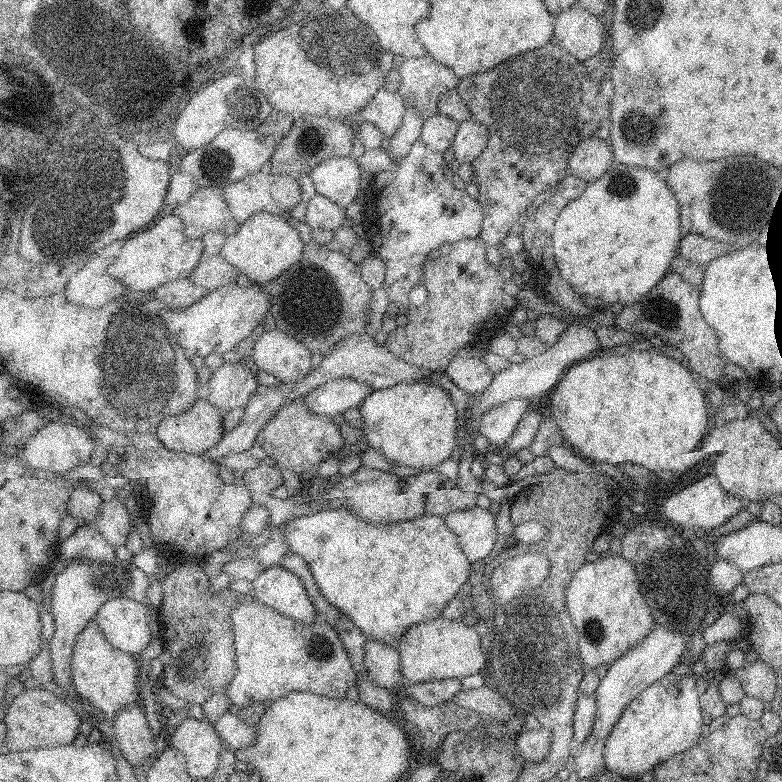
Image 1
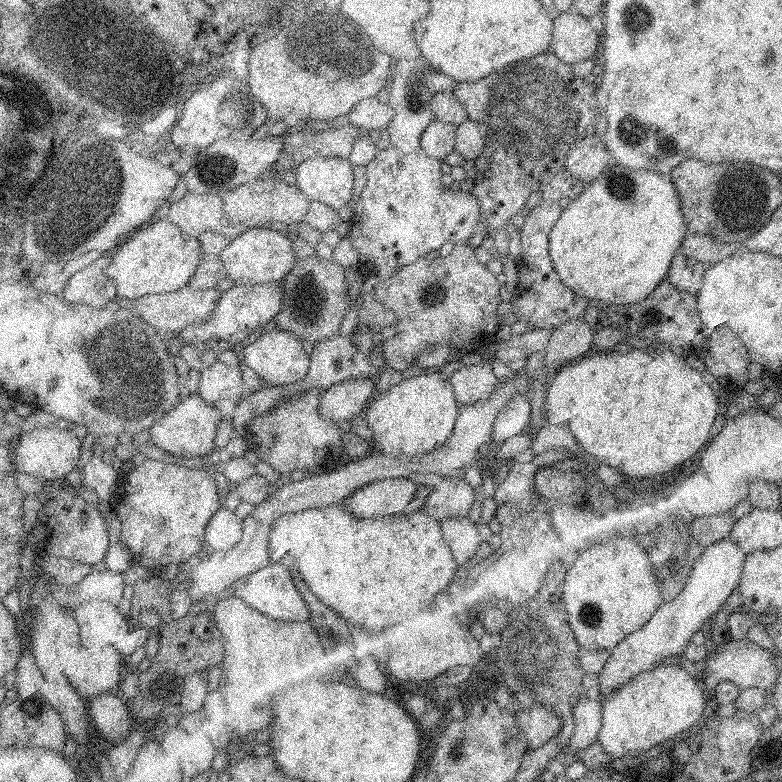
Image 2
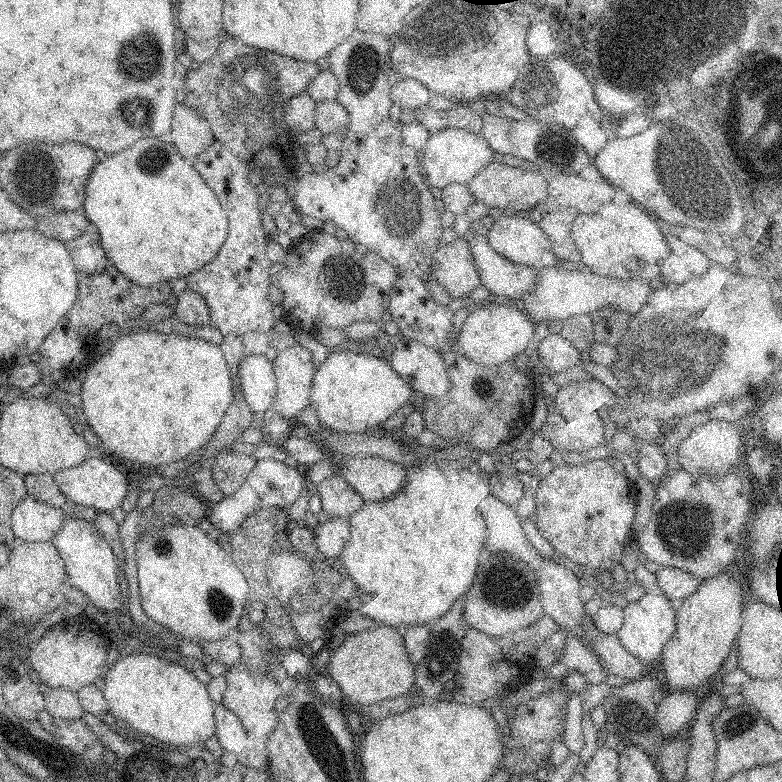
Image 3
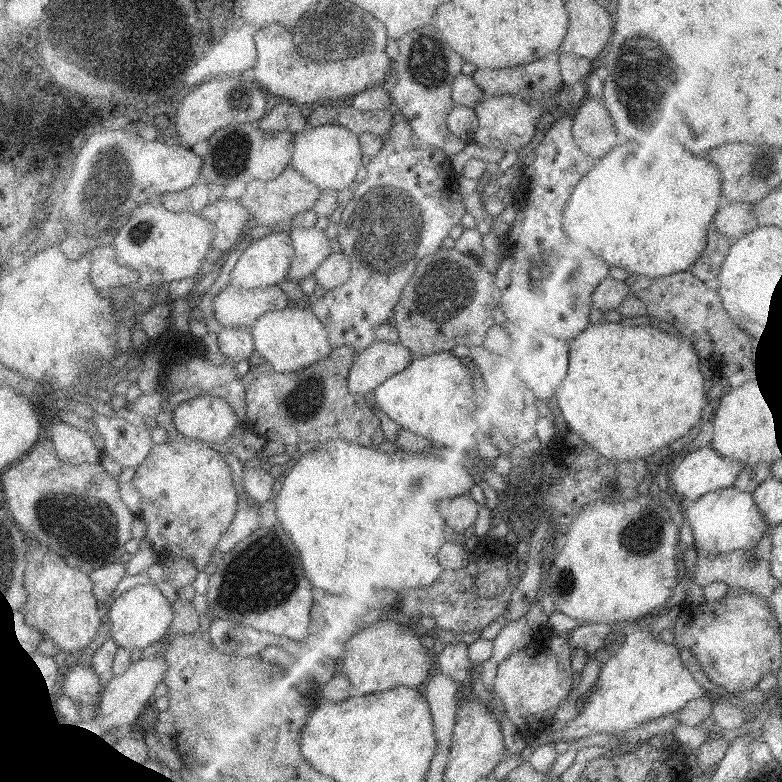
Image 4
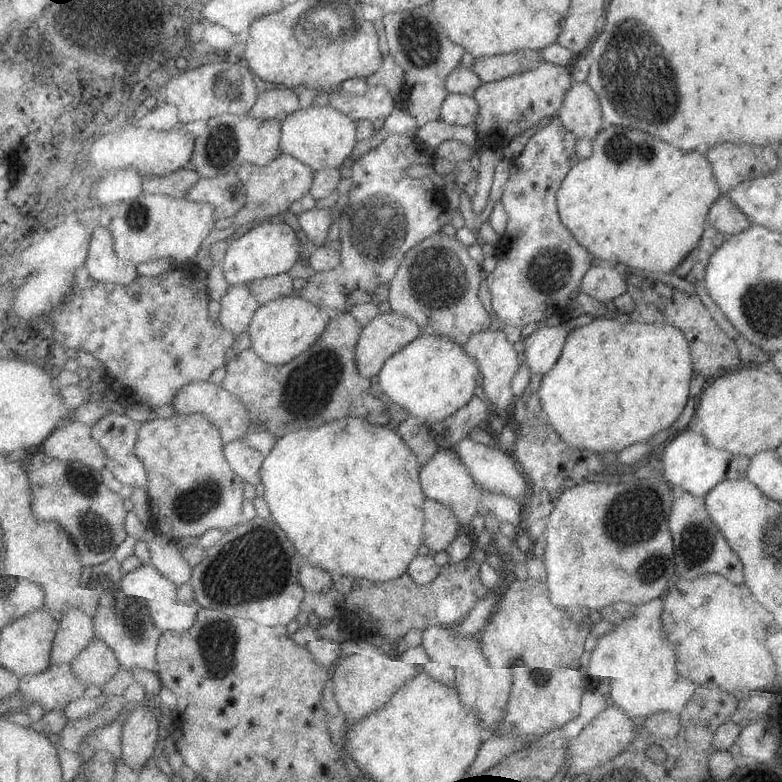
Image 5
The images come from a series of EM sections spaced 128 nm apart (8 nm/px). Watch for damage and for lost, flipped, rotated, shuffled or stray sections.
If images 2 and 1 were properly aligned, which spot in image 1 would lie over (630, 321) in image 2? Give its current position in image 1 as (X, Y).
(633, 313)

